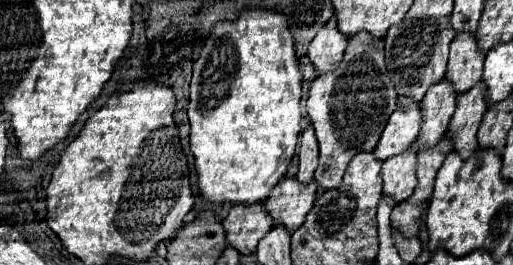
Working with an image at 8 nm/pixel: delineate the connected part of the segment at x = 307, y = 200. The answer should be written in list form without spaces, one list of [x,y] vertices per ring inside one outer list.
[[[295,177],[283,179],[273,189],[271,197],[265,203],[265,209],[273,219],[273,225],[283,225],[289,233],[301,227],[305,215],[313,207],[315,193],[317,193],[315,181],[311,181],[311,185],[299,185]]]

